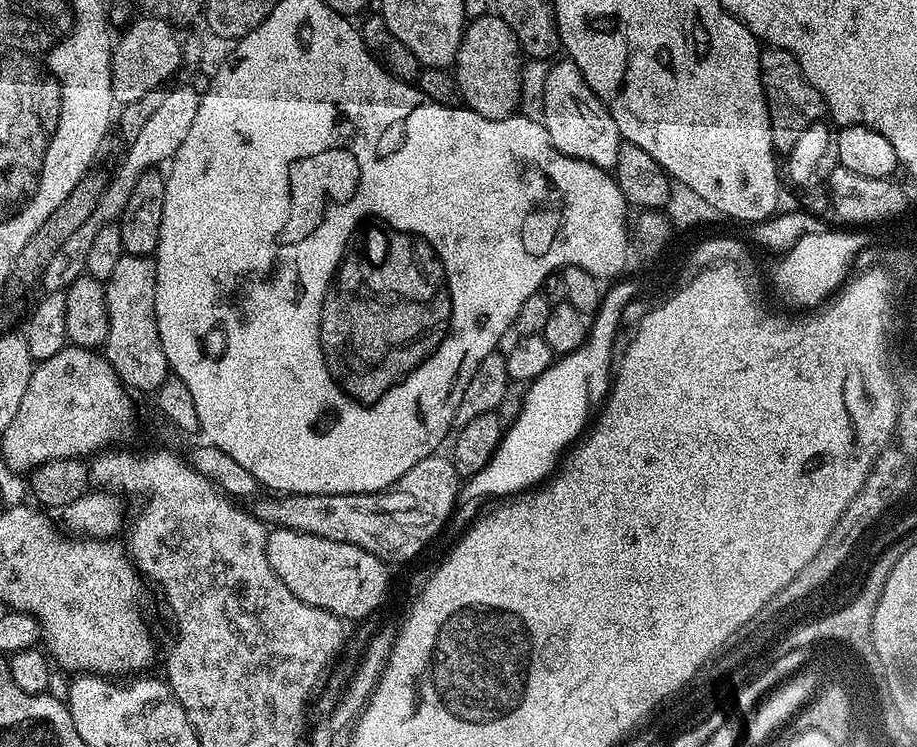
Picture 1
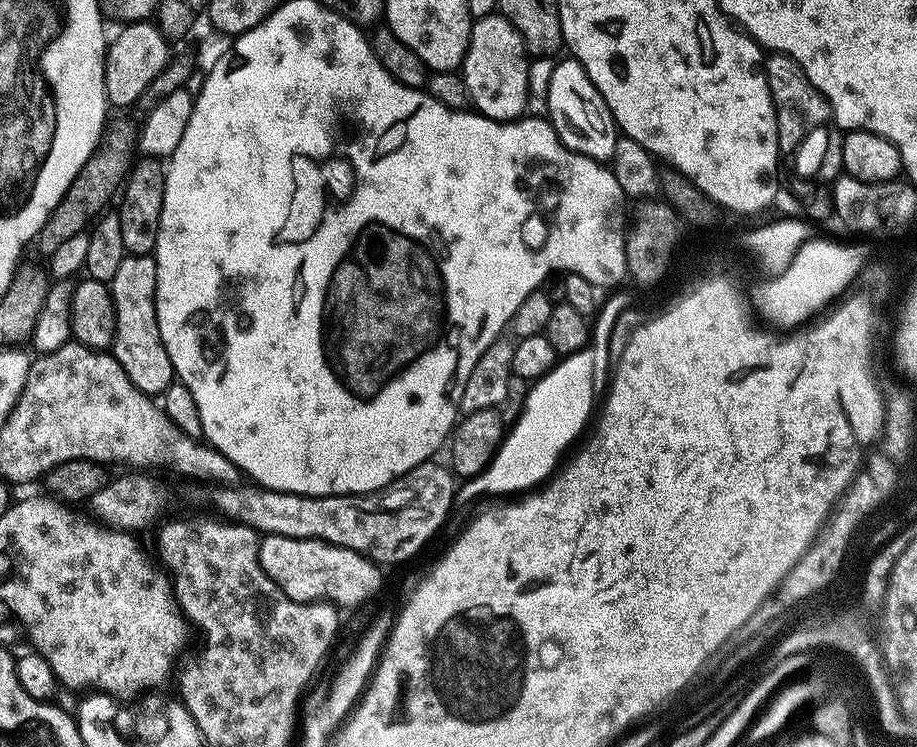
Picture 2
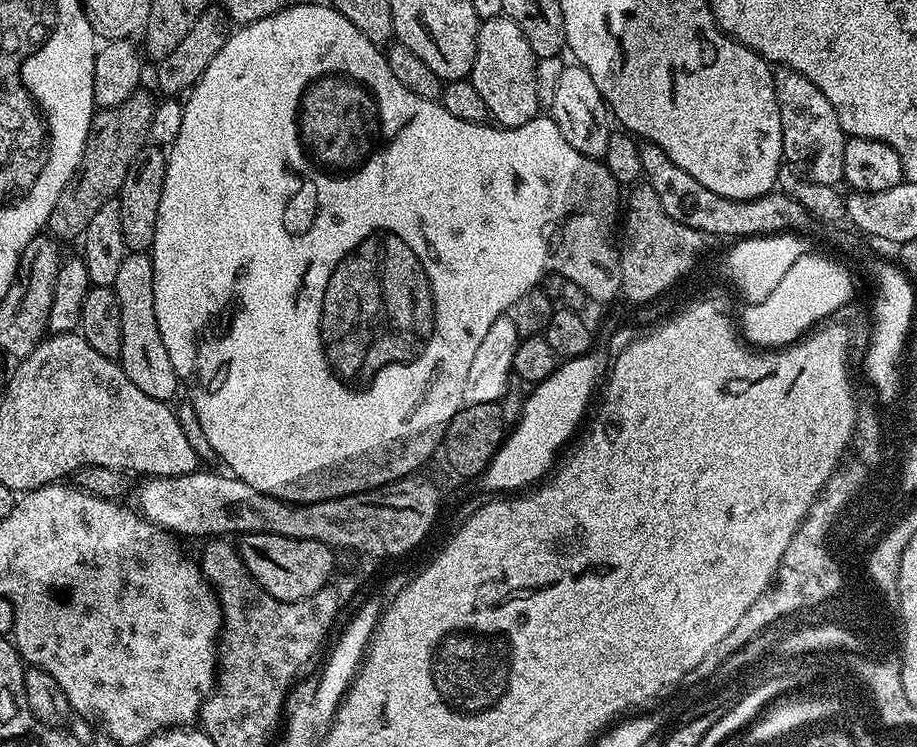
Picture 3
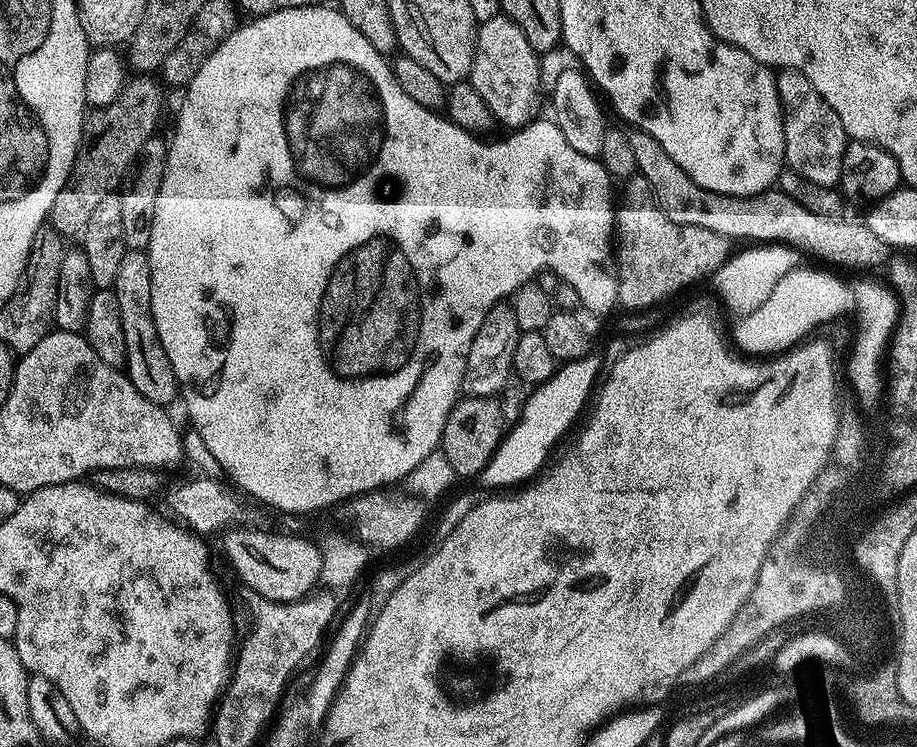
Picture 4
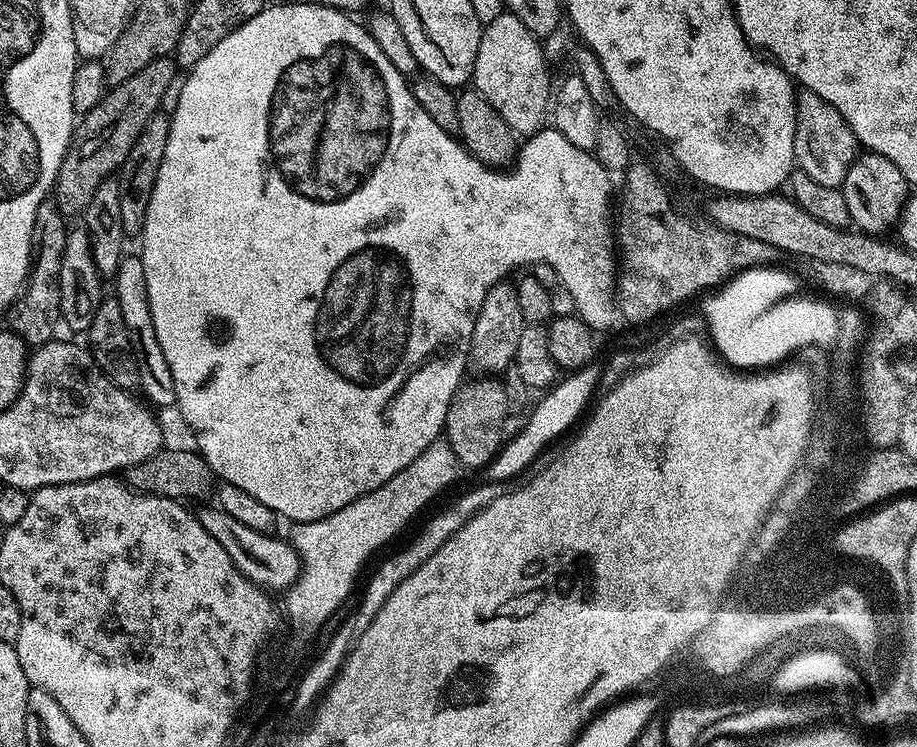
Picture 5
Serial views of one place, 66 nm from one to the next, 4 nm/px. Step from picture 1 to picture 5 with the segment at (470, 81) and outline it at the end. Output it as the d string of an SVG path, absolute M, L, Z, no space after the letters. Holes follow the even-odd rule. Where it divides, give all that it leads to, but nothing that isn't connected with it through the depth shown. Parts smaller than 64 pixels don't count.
M505 10L494 22L483 25L471 83L506 118L513 132L531 134L545 123L554 92L554 80L552 84L548 71L550 65L544 59L541 41L517 16Z

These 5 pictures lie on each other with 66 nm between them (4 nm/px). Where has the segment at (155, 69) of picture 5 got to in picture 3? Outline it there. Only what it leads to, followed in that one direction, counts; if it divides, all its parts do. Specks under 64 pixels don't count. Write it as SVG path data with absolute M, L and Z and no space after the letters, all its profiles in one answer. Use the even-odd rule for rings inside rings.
M137 90L120 105L101 108L93 115L80 165L76 167L76 173L70 178L70 182L66 182L62 194L58 194L54 210L50 210L46 228L57 241L65 242L64 240L72 240L75 236L76 239L83 237L94 213L101 206L106 206L106 202L117 199L134 158L138 158L151 137L151 119L154 118L158 104L156 100L152 101L153 93L149 92Z

